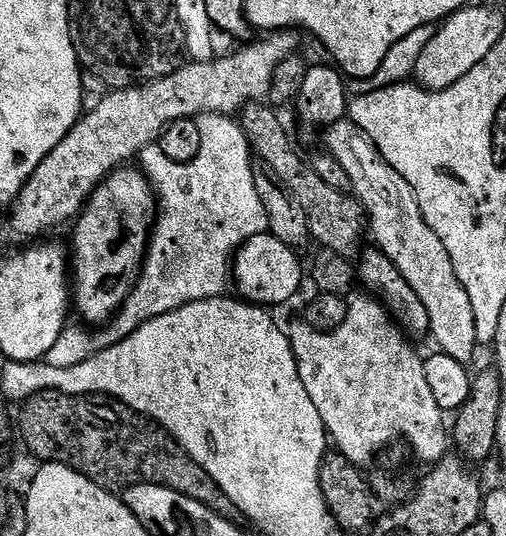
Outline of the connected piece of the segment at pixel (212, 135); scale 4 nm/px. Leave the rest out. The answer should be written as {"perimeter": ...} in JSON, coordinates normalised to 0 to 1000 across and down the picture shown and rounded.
{"perimeter":[[[393,213],[387,226],[395,239],[395,284],[377,302],[332,299],[308,269],[285,276],[277,291],[277,315],[304,349],[312,397],[273,526],[206,612],[132,606],[119,619],[111,642],[103,642],[91,659],[87,674],[103,687],[144,687],[148,679],[174,672],[174,664],[190,664],[190,657],[206,657],[206,649],[221,649],[221,642],[237,642],[237,634],[257,631],[277,604],[292,604],[292,597],[308,597],[308,590],[364,575],[364,567],[441,554],[453,543],[447,539],[458,534],[458,491],[470,461],[498,448],[498,440],[532,431],[530,396],[522,396],[522,381],[514,381],[514,358],[506,358],[502,341],[498,282],[476,233],[445,213]]]}

